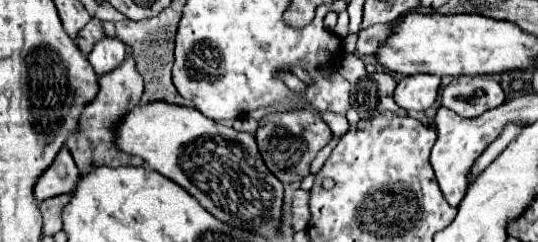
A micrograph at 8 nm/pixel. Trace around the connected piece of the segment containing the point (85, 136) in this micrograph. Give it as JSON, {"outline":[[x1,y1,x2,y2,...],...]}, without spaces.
{"outline":[[127,45,125,51,127,53,125,53,123,63,119,67,115,67,113,71,99,77,99,93,97,93,95,101,85,107,85,111,79,119,79,129,65,141,65,145,71,151,81,173,87,173,99,165,119,167,119,165,143,165,145,163,143,159,131,157,113,145,113,127,115,127,117,119,121,119,123,113,127,113,131,107,135,107,143,95,143,77,137,71,137,65,133,59,133,49]]}

